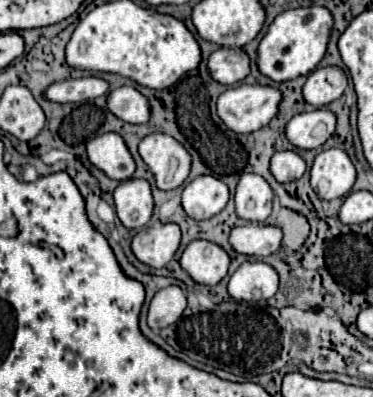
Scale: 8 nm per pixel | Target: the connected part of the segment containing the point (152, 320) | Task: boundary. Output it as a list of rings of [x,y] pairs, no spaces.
[[[168,286],[156,292],[148,308],[148,326],[152,330],[162,330],[180,318],[186,306],[186,296],[178,286]]]

